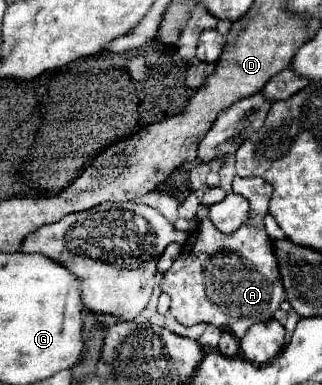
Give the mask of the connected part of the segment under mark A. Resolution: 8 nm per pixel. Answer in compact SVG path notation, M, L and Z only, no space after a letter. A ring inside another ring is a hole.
M235 176L232 190L249 201L249 222L233 234L221 234L209 218L203 218L199 228L183 244L181 256L161 276L159 288L169 294L171 314L179 324L193 326L205 322L241 340L253 324L273 318L285 300L285 290L277 270L277 258L273 258L273 240L267 236L263 224L273 188L263 178ZM193 246L219 246L219 250L195 256Z

